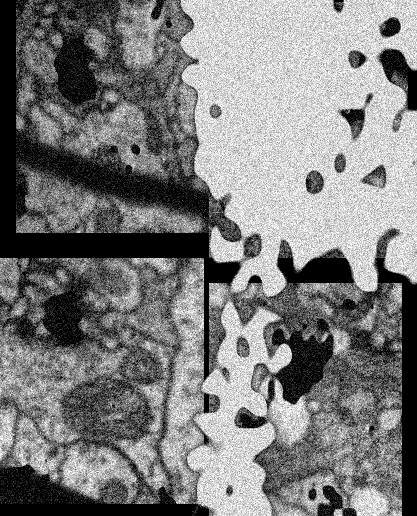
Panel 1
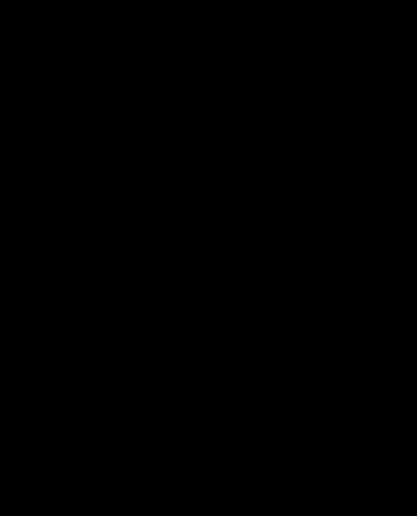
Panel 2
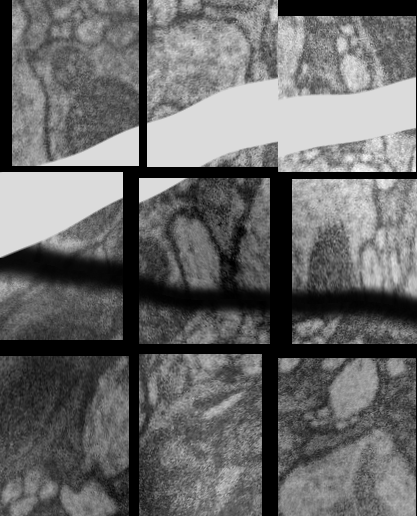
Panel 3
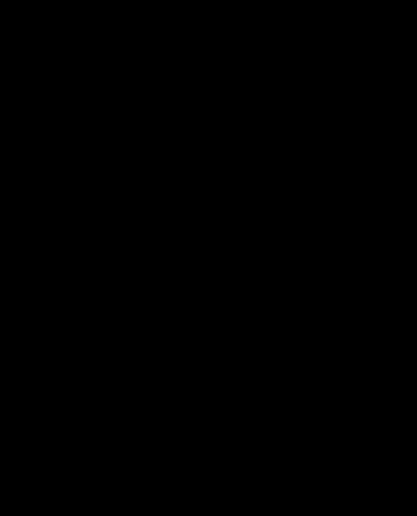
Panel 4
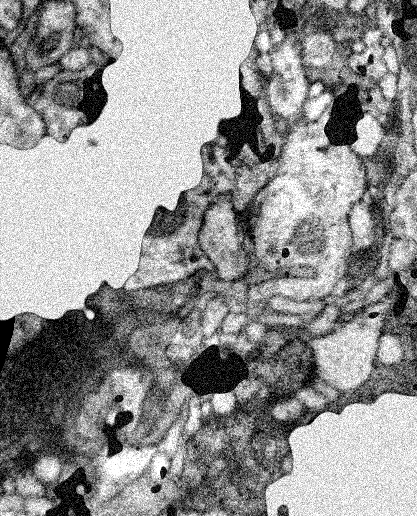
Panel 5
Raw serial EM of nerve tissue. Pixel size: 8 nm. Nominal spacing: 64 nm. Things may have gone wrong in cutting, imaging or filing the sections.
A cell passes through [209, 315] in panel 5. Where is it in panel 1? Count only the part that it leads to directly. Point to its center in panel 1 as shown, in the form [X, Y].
[395, 301]

